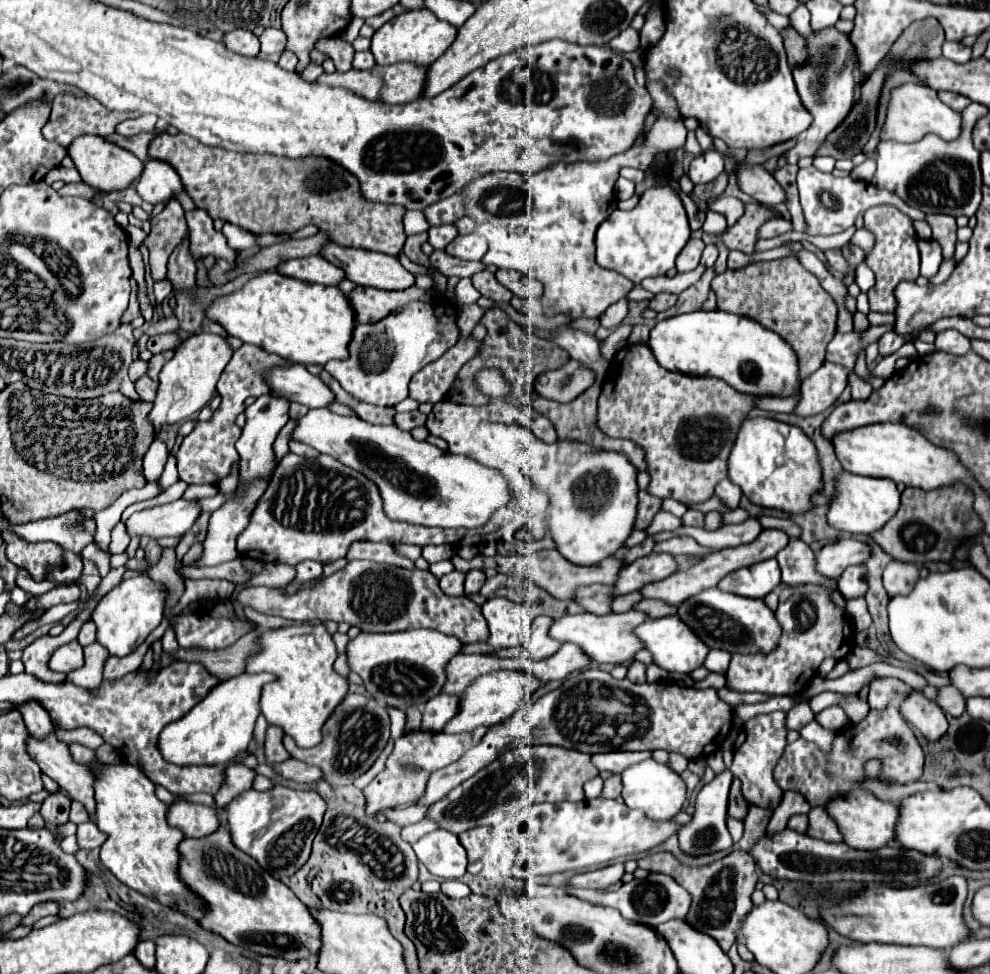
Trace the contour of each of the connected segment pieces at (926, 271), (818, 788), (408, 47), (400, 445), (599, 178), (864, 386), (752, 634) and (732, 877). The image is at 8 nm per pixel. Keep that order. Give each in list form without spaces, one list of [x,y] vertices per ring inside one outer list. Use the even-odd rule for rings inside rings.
[[[918,239],[918,249],[922,255],[922,271],[920,275],[930,279],[936,275],[940,263],[942,263],[942,249],[934,239]]]
[[[894,705],[886,709],[870,709],[870,713],[860,723],[850,723],[848,727],[836,733],[830,751],[818,749],[818,745],[804,741],[802,737],[794,743],[788,743],[784,755],[780,757],[774,769],[774,781],[784,791],[798,791],[806,797],[812,807],[826,803],[832,793],[842,793],[864,783],[864,763],[878,759],[882,763],[880,781],[888,783],[912,783],[922,777],[924,753],[908,723],[902,719],[900,711]]]
[[[428,9],[404,11],[392,17],[390,21],[386,21],[374,33],[370,51],[378,65],[394,65],[400,61],[414,61],[418,65],[430,65],[446,53],[446,49],[454,43],[456,35],[458,35],[458,29],[454,25],[450,25],[448,21],[436,19],[434,13],[430,13]]]
[[[310,409],[296,421],[290,441],[310,445],[372,477],[372,481],[380,485],[384,511],[392,519],[428,527],[472,529],[484,525],[496,509],[510,501],[508,481],[504,481],[500,473],[468,457],[444,453],[426,441],[416,441],[396,425],[372,425],[356,415],[342,417],[330,409]]]
[[[646,79],[646,89],[654,99],[658,115],[642,147],[632,147],[608,161],[552,165],[528,177],[518,173],[492,173],[462,189],[468,215],[478,221],[478,233],[488,239],[488,253],[482,263],[514,269],[526,277],[538,279],[544,285],[540,297],[544,317],[560,313],[570,319],[600,317],[634,287],[624,275],[604,269],[594,261],[594,235],[598,225],[616,209],[614,183],[622,167],[648,169],[660,151],[684,147],[686,127],[676,107],[676,99],[668,93],[662,81]]]
[[[856,373],[848,377],[848,385],[852,389],[852,399],[866,399],[872,393],[872,385],[868,385],[868,381],[860,379]]]
[[[718,587],[690,597],[678,607],[678,617],[710,647],[728,653],[770,653],[780,639],[780,623],[762,599],[746,599],[740,595],[724,593]]]
[[[730,851],[722,861],[716,861],[708,867],[682,867],[670,853],[654,853],[650,857],[638,859],[638,867],[654,871],[654,873],[666,873],[674,877],[684,889],[688,889],[694,897],[692,909],[686,917],[686,921],[700,929],[702,933],[708,933],[714,937],[724,953],[734,945],[736,941],[736,931],[740,929],[744,917],[752,911],[752,891],[758,883],[758,871],[756,871],[756,861],[752,859],[750,853],[746,851]]]

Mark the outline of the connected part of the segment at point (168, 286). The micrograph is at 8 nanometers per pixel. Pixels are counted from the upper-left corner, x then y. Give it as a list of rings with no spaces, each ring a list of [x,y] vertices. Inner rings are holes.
[[[169,280],[159,281],[154,283],[154,295],[156,298],[156,311],[159,315],[159,320],[164,318],[162,310],[162,301],[173,291],[173,286]]]

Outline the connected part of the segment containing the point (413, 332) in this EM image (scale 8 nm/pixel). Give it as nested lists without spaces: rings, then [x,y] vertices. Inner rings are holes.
[[[410,301],[402,309],[396,309],[382,321],[370,325],[356,325],[352,341],[348,343],[348,359],[332,359],[324,369],[356,399],[380,407],[394,407],[408,397],[410,379],[428,363],[436,361],[446,349],[456,345],[460,329],[456,325],[458,307],[444,301]],[[384,361],[384,371],[372,371],[370,363]]]

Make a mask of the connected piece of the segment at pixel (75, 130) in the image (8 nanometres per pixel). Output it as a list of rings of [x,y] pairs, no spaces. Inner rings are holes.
[[[60,93],[54,97],[54,103],[52,103],[52,115],[50,115],[50,121],[44,125],[42,133],[48,141],[56,141],[60,145],[64,145],[64,148],[68,147],[68,143],[74,139],[74,135],[80,135],[80,133],[98,133],[98,135],[112,135],[114,133],[114,125],[118,121],[124,121],[124,119],[130,119],[130,117],[136,117],[132,113],[118,113],[118,111],[110,111],[106,107],[102,107],[96,99],[84,95],[84,97],[76,97],[74,93]]]

